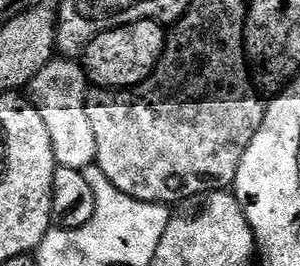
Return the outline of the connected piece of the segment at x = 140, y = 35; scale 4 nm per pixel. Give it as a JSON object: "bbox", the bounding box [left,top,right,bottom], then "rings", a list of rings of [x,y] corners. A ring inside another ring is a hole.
{"bbox":[84,22,166,88],"rings":[[[132,22],[103,32],[84,47],[84,73],[89,73],[93,84],[101,88],[137,86],[152,74],[153,67],[157,65],[157,59],[165,48],[166,37],[166,31],[156,22]]]}

